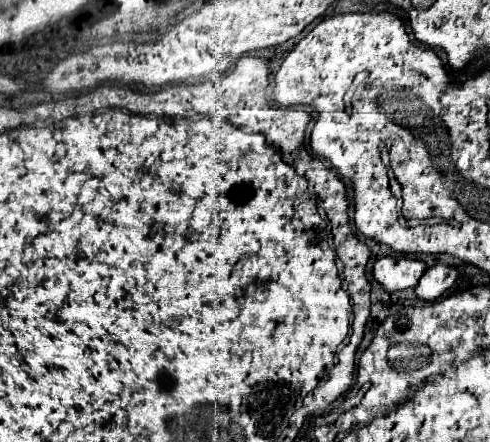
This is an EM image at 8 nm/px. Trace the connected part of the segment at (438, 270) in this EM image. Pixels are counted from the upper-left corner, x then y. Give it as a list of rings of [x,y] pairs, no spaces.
[[[435,264],[433,268],[427,268],[421,280],[415,286],[415,294],[421,300],[437,300],[445,290],[453,286],[457,278],[457,270],[453,266],[445,264]]]

